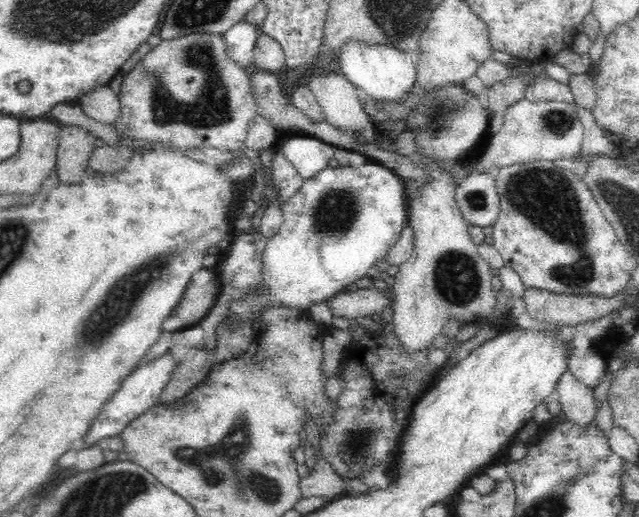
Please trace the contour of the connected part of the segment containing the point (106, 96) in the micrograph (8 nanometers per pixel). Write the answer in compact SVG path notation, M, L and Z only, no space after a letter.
M101 83L78 98L78 104L89 118L114 127L121 113L119 95L116 95L108 83Z

